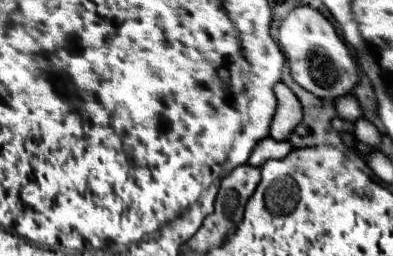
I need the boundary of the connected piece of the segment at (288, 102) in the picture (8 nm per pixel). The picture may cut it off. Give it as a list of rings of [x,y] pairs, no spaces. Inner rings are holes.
[[[276,83],[274,93],[278,99],[278,111],[270,127],[270,137],[274,137],[276,141],[282,141],[282,139],[288,139],[294,127],[302,121],[302,105],[298,97],[284,83]]]

